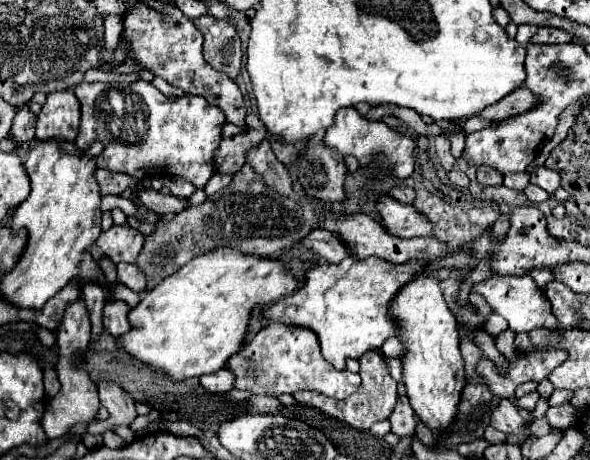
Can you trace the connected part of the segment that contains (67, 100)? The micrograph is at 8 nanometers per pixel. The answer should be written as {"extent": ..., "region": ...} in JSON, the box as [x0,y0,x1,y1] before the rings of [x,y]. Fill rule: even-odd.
{"extent":[37,91,81,141],"region":[[[55,91],[47,95],[47,103],[37,115],[37,139],[75,141],[79,131],[81,107],[73,91]]]}

